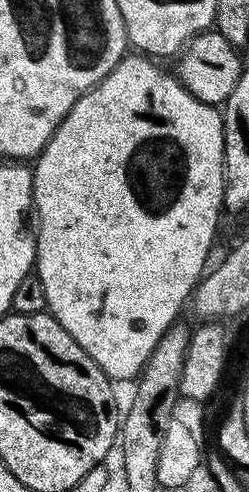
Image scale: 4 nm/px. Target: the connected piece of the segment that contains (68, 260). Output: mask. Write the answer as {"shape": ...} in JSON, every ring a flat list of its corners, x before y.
{"shape":[[132,53,121,59,106,78,97,83,91,91,81,95,72,106,70,113,58,125,52,140,45,145,34,163,32,176,32,202,34,215,39,219,34,235,36,241,35,274,46,289,47,310,60,322,62,329,86,349,108,378,135,380,148,363,152,351,168,328,177,322,176,314,189,302,194,288,205,274,204,262,216,235,224,206,224,117,213,104,203,103,187,91,175,74,167,75,160,67,155,67,151,58,140,53]]}

